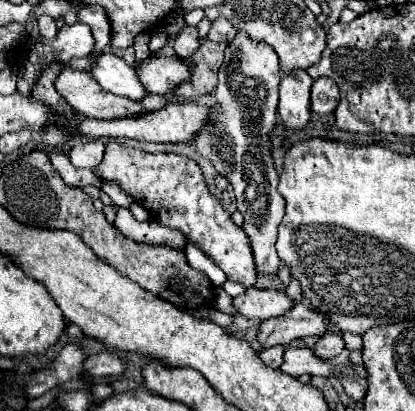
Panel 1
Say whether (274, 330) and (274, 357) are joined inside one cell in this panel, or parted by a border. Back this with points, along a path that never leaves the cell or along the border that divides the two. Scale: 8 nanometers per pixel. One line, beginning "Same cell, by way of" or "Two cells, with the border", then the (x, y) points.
Two cells, with the border (264, 349), (273, 348), (276, 346), (283, 346), (286, 348)

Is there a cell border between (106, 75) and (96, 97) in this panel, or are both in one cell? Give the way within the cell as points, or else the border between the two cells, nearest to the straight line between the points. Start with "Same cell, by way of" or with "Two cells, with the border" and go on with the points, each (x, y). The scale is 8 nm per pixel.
Two cells, with the border (88, 72), (89, 75), (106, 92), (111, 92), (112, 94), (117, 94), (118, 96), (125, 96), (130, 100), (137, 101)

